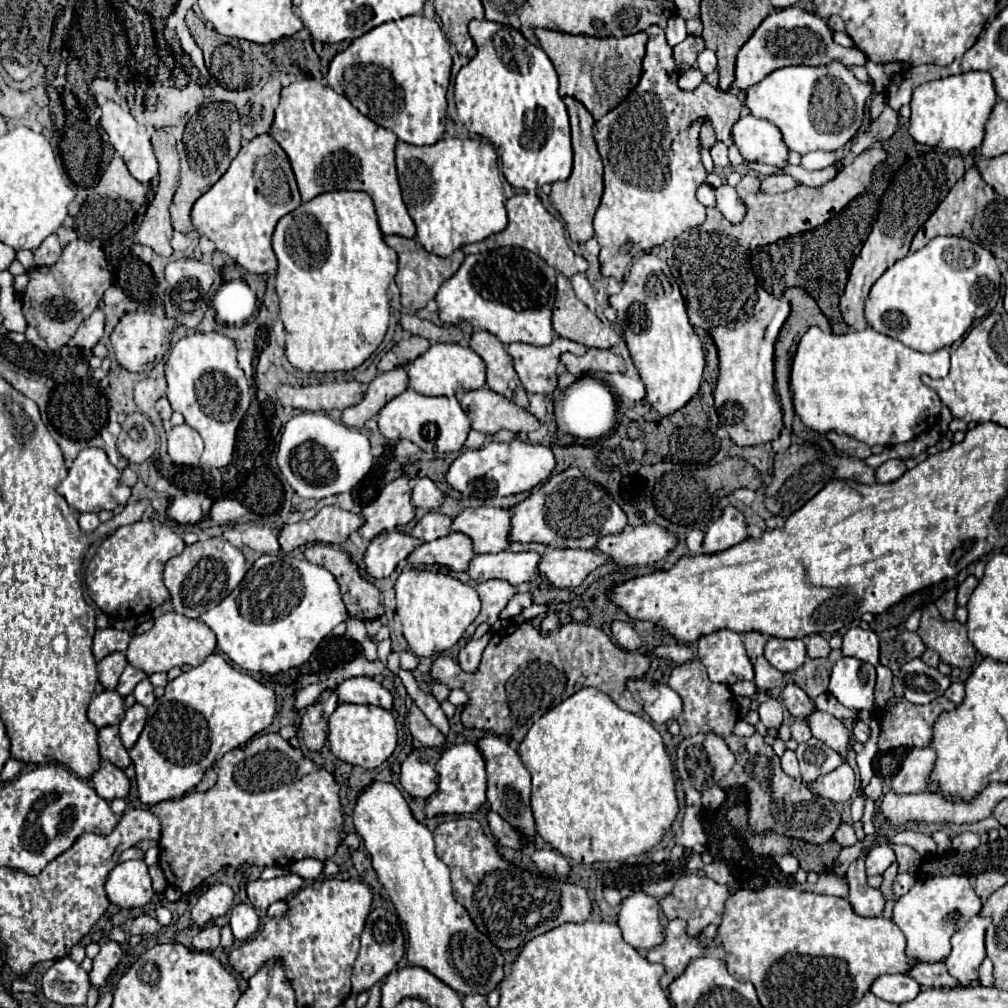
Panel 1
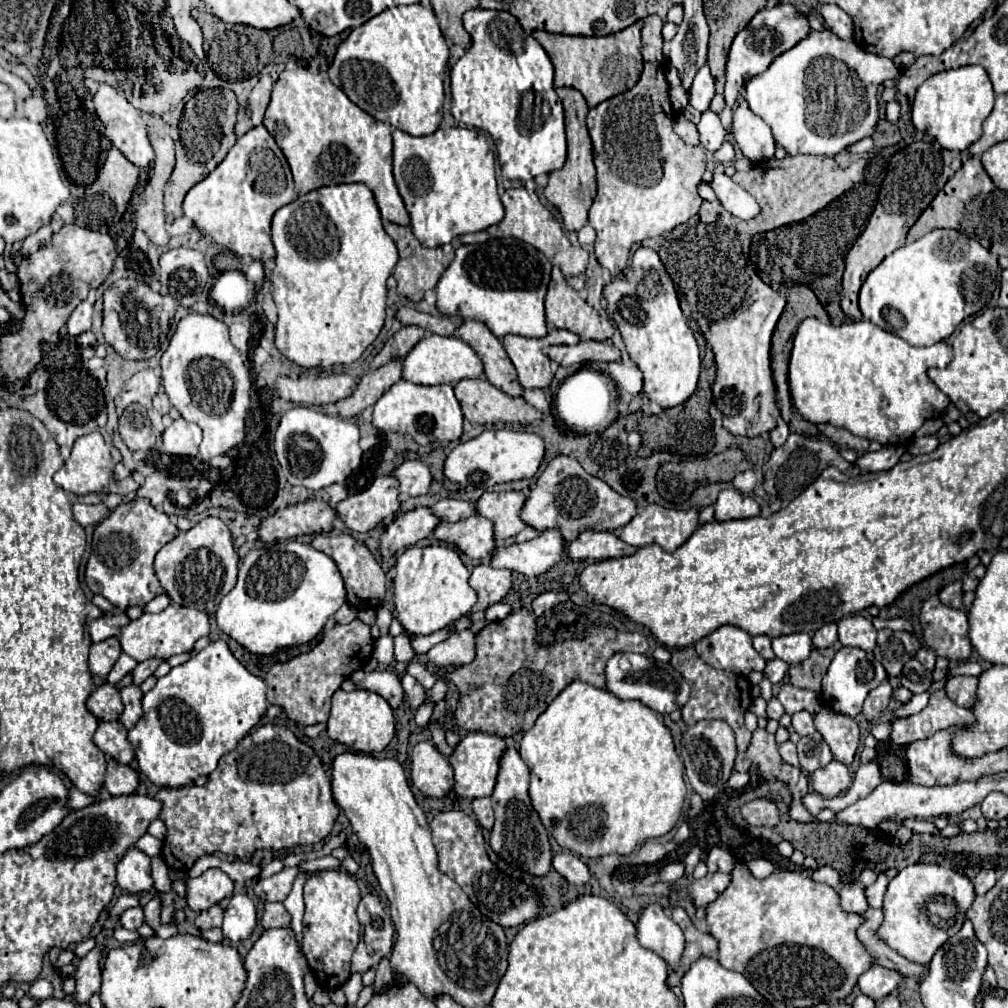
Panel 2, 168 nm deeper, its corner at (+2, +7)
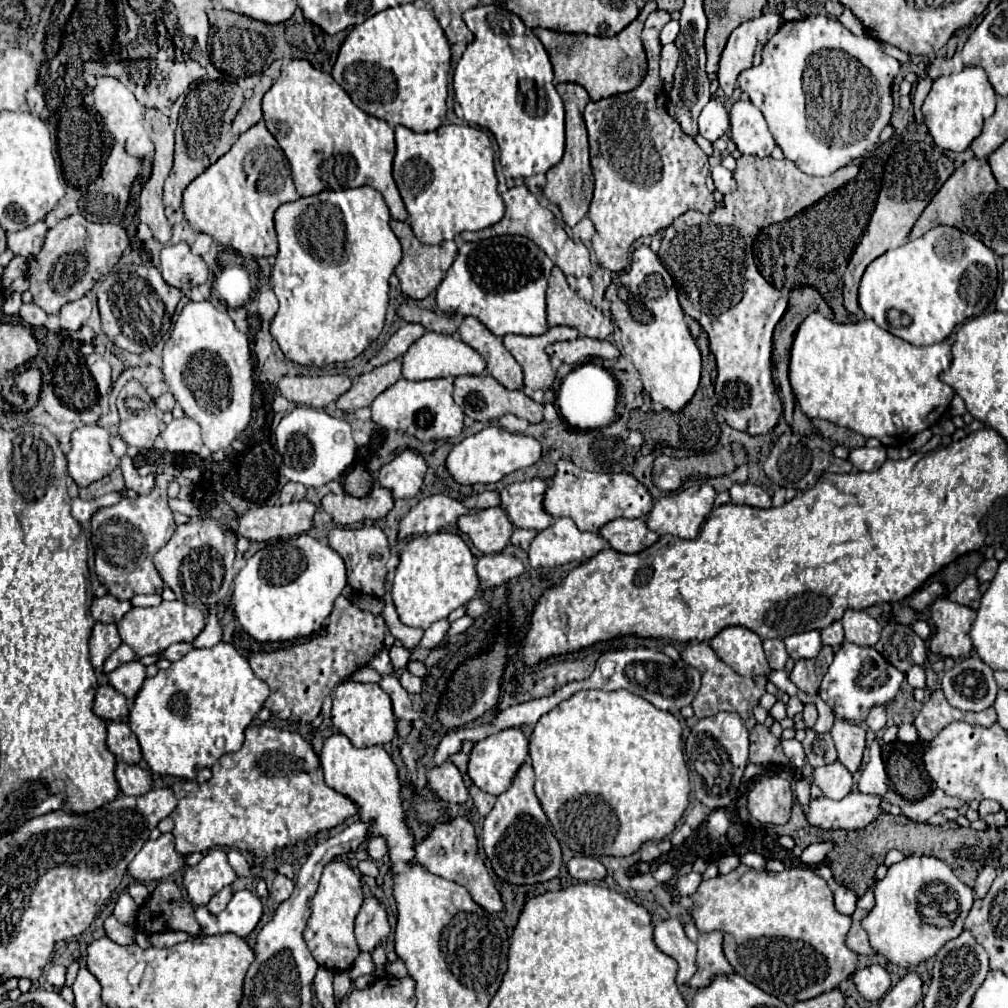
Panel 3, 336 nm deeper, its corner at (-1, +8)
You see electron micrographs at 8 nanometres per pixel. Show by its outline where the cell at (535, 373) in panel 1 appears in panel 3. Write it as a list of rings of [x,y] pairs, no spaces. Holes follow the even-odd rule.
[[[551,327],[547,333],[537,335],[537,337],[505,335],[503,345],[521,365],[525,385],[529,389],[549,389],[555,381],[555,371],[551,369],[545,347],[557,341],[567,341],[567,339],[577,339],[577,337],[579,333],[573,327]]]

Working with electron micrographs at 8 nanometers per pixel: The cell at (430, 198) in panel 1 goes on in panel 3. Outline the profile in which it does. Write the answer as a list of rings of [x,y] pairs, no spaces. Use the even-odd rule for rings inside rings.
[[[403,125],[395,127],[397,153],[393,161],[393,179],[405,201],[409,225],[415,237],[425,245],[439,245],[463,231],[481,231],[501,221],[505,205],[497,193],[497,177],[493,169],[493,149],[487,133],[471,125],[441,125],[431,133],[415,133]]]

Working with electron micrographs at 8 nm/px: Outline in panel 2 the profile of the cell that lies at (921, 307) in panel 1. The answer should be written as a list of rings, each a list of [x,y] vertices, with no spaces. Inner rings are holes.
[[[932,230],[912,244],[904,244],[900,252],[892,252],[860,288],[860,312],[866,320],[874,322],[878,328],[892,332],[912,346],[932,346],[946,340],[956,326],[980,310],[992,298],[996,288],[998,256],[988,252],[978,240],[960,234],[958,230]]]

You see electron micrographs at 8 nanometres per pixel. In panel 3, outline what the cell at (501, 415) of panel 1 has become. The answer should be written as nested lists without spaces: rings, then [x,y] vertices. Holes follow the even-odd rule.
[[[461,375],[455,379],[455,391],[453,391],[455,403],[463,409],[463,413],[475,421],[491,421],[501,419],[507,413],[513,413],[521,419],[527,419],[529,423],[541,423],[543,421],[543,405],[529,399],[523,391],[509,391],[501,383],[497,383],[491,375]]]

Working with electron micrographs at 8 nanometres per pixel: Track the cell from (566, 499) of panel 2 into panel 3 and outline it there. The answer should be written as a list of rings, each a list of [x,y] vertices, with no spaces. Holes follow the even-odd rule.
[[[561,459],[561,461],[557,461],[557,471],[549,483],[549,489],[545,491],[543,507],[555,519],[571,517],[579,531],[597,533],[599,527],[603,527],[605,523],[609,523],[613,519],[645,517],[653,507],[653,497],[647,491],[647,487],[641,485],[633,475],[593,473],[593,471],[585,471],[585,469],[577,467],[569,459]]]

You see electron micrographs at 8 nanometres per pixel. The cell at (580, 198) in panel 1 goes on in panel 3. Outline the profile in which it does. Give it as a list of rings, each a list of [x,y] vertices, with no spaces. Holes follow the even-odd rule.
[[[559,83],[557,91],[565,103],[567,145],[565,145],[565,155],[563,155],[561,163],[551,167],[551,171],[547,171],[547,185],[545,185],[543,193],[551,203],[555,203],[561,209],[563,221],[569,227],[575,227],[583,217],[587,217],[589,203],[593,199],[593,187],[595,187],[595,179],[593,179],[593,171],[591,171],[591,163],[589,163],[587,129],[585,129],[585,121],[583,121],[583,109],[589,103],[589,95],[577,83]]]

